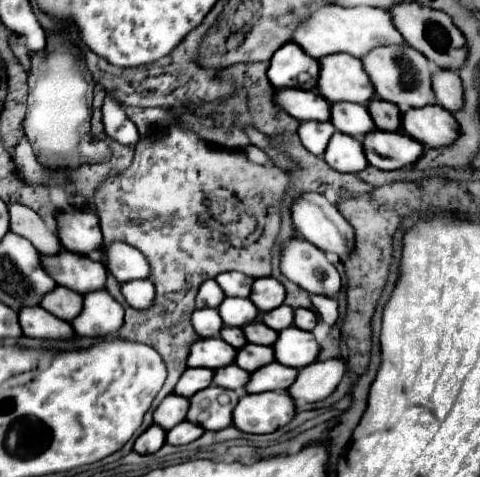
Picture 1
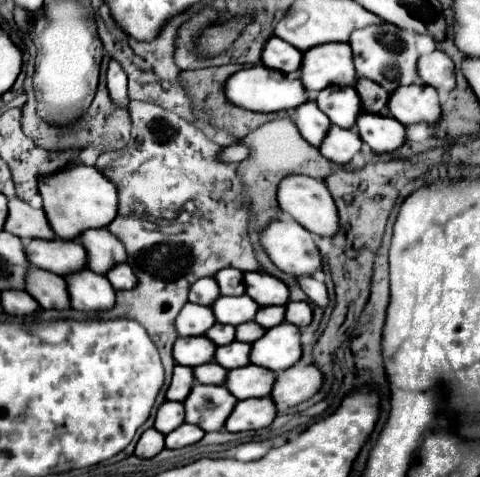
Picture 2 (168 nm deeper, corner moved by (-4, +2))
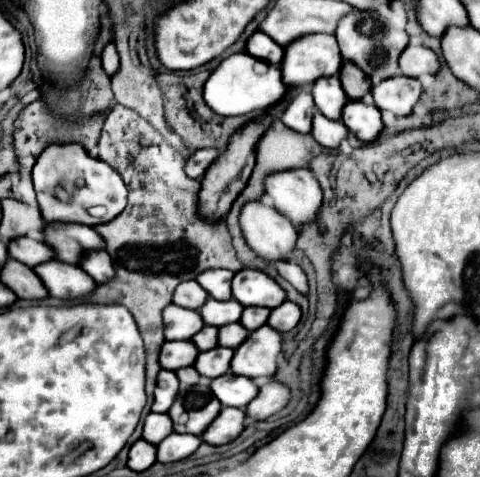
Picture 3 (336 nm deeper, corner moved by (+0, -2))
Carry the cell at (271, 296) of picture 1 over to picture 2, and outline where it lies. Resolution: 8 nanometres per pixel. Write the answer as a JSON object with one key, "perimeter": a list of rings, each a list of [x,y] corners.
{"perimeter":[[[249,271],[243,273],[243,283],[245,283],[245,293],[259,303],[261,307],[265,305],[285,305],[289,301],[289,289],[283,281],[277,277],[265,273],[265,271]]]}

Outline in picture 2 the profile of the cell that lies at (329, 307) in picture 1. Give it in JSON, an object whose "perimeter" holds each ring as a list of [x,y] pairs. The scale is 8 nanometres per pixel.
{"perimeter":[[[297,277],[297,283],[299,287],[305,291],[305,295],[317,303],[319,307],[325,307],[329,303],[329,297],[327,297],[327,287],[321,279],[317,277]]]}

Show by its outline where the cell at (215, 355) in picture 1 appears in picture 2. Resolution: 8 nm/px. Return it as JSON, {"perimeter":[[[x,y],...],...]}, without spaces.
{"perimeter":[[[179,337],[173,345],[173,359],[179,365],[195,367],[211,361],[211,353],[215,351],[215,345],[207,341],[207,337]]]}

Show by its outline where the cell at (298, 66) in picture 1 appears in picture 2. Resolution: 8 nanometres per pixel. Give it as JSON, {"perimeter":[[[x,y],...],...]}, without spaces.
{"perimeter":[[[277,37],[267,39],[261,53],[261,63],[281,73],[297,71],[301,65],[301,59],[303,59],[303,53],[299,49],[287,45],[283,39],[277,39]]]}

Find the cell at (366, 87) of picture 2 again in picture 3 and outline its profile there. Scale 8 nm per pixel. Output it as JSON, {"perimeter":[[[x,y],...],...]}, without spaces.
{"perimeter":[[[345,63],[341,67],[341,73],[339,73],[339,79],[341,79],[341,85],[347,93],[347,97],[351,101],[359,101],[363,99],[363,95],[367,95],[373,87],[371,79],[353,63]]]}

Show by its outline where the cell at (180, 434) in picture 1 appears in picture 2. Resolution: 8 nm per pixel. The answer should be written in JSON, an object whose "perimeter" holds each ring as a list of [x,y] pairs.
{"perimeter":[[[183,423],[165,437],[165,447],[167,449],[181,449],[181,447],[187,447],[187,445],[193,445],[193,443],[201,441],[203,435],[205,435],[203,429]]]}

